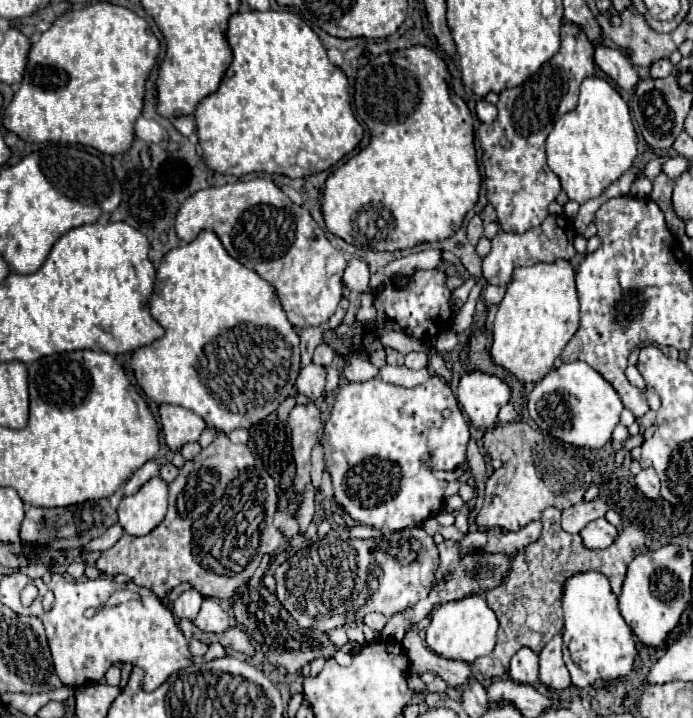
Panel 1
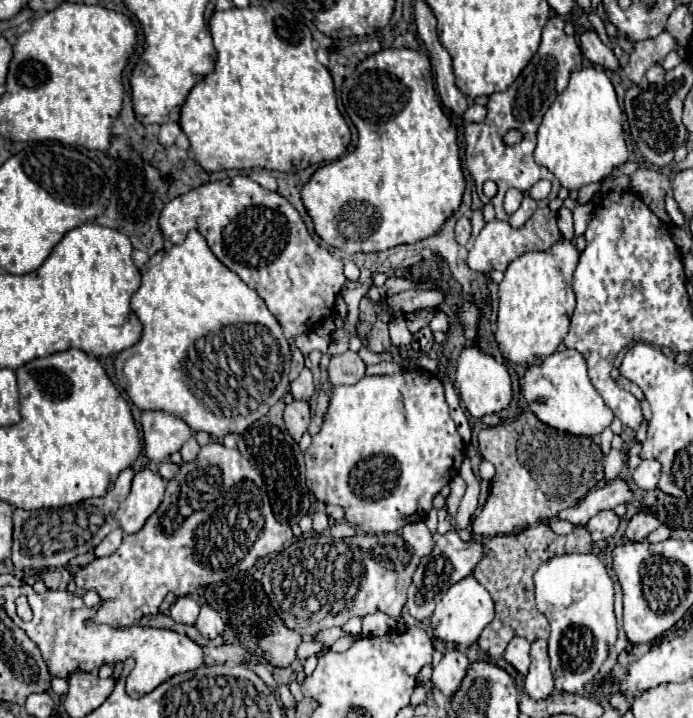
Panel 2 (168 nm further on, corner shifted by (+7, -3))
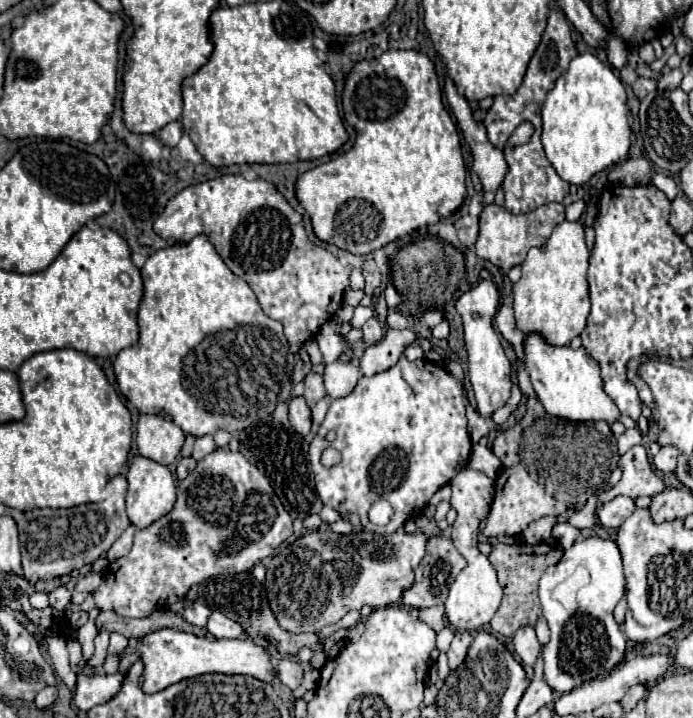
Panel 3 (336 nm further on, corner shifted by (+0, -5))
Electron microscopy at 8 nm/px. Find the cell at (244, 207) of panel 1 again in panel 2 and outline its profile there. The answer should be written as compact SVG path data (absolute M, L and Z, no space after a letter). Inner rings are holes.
M246 175L204 183L168 201L160 213L158 225L162 235L170 239L174 245L184 243L190 229L198 229L208 241L212 253L264 299L270 313L278 319L286 339L314 331L320 321L334 313L334 299L340 293L340 287L346 283L346 277L342 273L342 261L334 259L326 249L314 243L314 239L306 231L302 217L284 197L260 187Z

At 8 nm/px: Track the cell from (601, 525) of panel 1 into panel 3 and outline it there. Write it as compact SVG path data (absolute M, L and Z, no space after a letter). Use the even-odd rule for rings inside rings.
M615 497L597 511L597 519L605 529L619 529L623 521L635 511L635 503L629 497Z

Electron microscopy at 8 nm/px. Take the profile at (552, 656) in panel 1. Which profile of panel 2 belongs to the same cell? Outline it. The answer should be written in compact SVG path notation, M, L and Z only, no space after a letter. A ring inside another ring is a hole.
M536 639L530 651L530 671L524 679L524 693L534 699L546 699L554 691L554 679L550 673L550 659L548 659L548 645L544 639Z

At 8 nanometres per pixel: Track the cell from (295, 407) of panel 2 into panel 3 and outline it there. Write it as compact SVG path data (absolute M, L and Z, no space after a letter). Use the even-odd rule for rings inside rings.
M293 397L289 401L289 421L293 429L301 435L307 435L311 429L311 409L303 401L303 397Z

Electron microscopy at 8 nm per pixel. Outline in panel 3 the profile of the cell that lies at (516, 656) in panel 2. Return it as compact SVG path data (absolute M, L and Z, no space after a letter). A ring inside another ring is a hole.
M521 627L513 637L513 645L515 645L515 651L525 665L535 663L535 659L539 655L539 643L537 643L533 627Z

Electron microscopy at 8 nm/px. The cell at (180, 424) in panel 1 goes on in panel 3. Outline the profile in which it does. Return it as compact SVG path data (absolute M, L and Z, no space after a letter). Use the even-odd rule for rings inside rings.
M141 415L137 421L139 455L161 465L171 465L185 443L185 433L159 415Z

